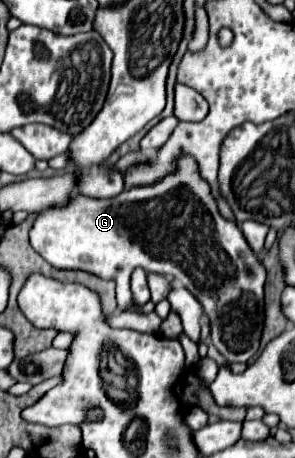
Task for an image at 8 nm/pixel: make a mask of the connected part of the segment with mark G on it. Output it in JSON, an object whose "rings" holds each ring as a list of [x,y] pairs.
{"rings":[[[190,154],[178,156],[174,172],[166,174],[158,182],[134,186],[108,200],[96,200],[78,194],[68,202],[66,208],[50,208],[40,212],[30,230],[30,244],[48,264],[58,270],[84,270],[100,278],[116,280],[118,300],[122,298],[122,290],[128,290],[130,274],[138,266],[146,272],[172,276],[202,304],[212,326],[212,344],[230,364],[248,362],[260,348],[260,336],[264,328],[262,300],[266,268],[264,264],[260,264],[256,254],[250,252],[250,246],[246,244],[246,238],[242,236],[238,224],[226,220],[218,212],[210,184],[202,180],[198,162]]]}

